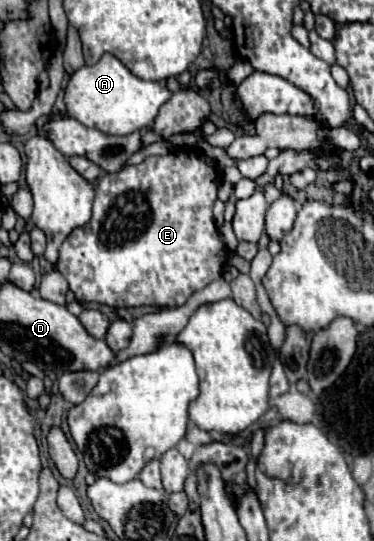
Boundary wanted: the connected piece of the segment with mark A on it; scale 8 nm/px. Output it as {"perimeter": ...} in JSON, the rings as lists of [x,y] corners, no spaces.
{"perimeter":[[[104,54],[96,64],[82,66],[70,76],[64,102],[72,118],[84,126],[94,126],[106,134],[130,134],[154,124],[158,110],[172,98],[166,82],[146,82],[134,76],[116,56]]]}

